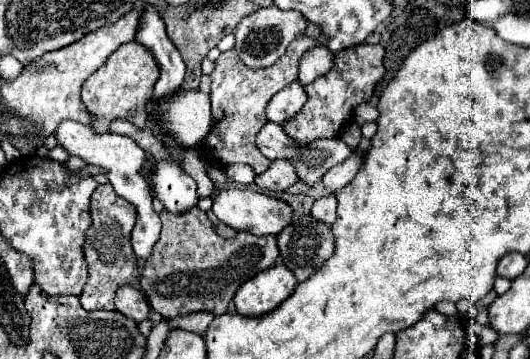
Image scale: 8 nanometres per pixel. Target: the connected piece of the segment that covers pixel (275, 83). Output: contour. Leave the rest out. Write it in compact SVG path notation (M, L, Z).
M320 35L318 39L310 39L310 37L300 37L294 39L288 47L286 53L270 67L264 69L248 69L244 67L244 63L240 63L240 57L236 55L234 49L224 51L218 61L216 61L216 69L210 73L212 77L212 117L214 117L214 125L210 135L204 139L206 145L206 153L214 159L218 159L222 165L230 165L230 163L246 163L254 169L256 175L260 175L262 171L268 169L270 159L266 159L258 149L256 149L256 133L260 131L260 127L268 121L266 119L266 105L268 101L288 83L298 79L298 61L300 57L316 47L316 45L324 45L326 39L324 35Z

